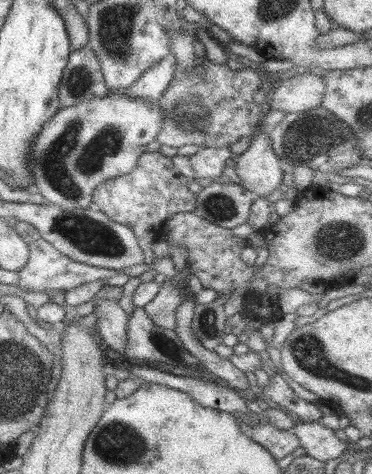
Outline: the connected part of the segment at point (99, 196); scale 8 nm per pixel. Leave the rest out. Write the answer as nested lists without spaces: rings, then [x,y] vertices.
[[[144,152],[130,173],[107,179],[96,187],[93,191],[93,206],[114,223],[132,229],[143,251],[144,263],[151,265],[155,255],[150,246],[159,237],[162,225],[172,215],[194,211],[197,194],[190,191],[189,183],[186,177],[175,170],[170,152]]]

